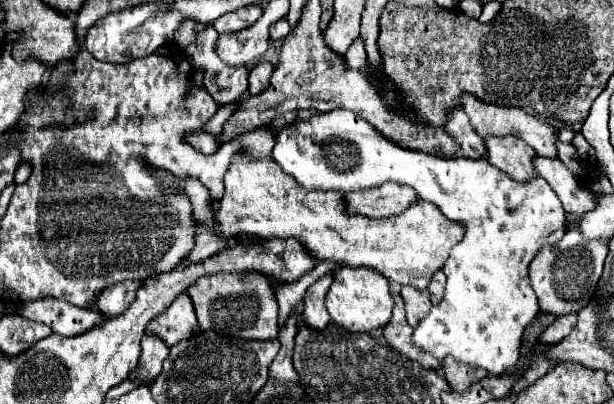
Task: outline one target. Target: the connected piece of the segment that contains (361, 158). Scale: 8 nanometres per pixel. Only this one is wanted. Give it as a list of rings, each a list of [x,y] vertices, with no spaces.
[[[345,108],[331,110],[327,114],[315,114],[311,120],[295,120],[293,124],[281,128],[281,132],[275,134],[273,158],[301,186],[313,190],[337,190],[347,194],[367,190],[389,180],[407,184],[415,188],[415,192],[425,202],[435,204],[449,220],[465,224],[465,236],[451,250],[451,256],[443,268],[447,274],[445,298],[439,306],[431,308],[427,318],[419,322],[413,332],[413,342],[439,360],[453,356],[457,362],[485,368],[489,374],[503,374],[517,364],[523,330],[539,314],[537,296],[527,276],[529,264],[545,244],[559,242],[567,232],[563,204],[541,176],[531,182],[517,182],[499,168],[491,166],[487,160],[469,160],[463,156],[447,160],[423,152],[403,150],[381,136],[369,122],[359,118],[359,114]]]

